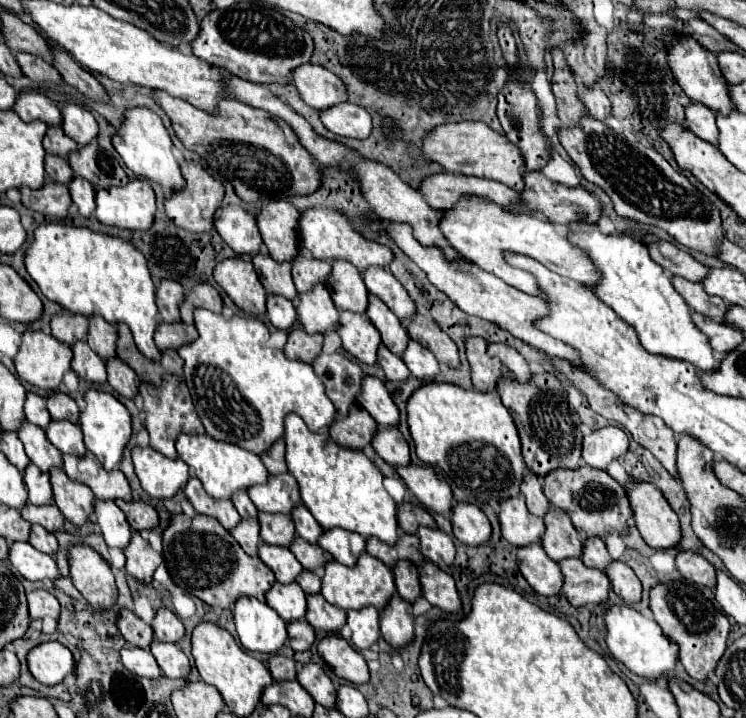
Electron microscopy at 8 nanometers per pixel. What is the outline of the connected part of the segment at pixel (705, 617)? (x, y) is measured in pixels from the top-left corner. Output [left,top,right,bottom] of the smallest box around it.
[651,581,727,681]

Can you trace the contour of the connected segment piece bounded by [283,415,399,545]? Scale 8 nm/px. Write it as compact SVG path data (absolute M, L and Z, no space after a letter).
M299 415L285 417L283 439L287 445L287 467L299 483L303 505L323 529L341 527L355 531L365 539L377 537L387 545L395 545L399 541L399 505L385 491L381 471L365 457L363 451L339 447L325 431L309 431Z

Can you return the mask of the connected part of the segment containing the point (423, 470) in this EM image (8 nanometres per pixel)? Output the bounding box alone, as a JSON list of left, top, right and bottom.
[397,465,453,517]

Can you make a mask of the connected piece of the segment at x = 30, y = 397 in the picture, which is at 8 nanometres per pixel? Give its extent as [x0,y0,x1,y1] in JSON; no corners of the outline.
[25,393,51,429]

